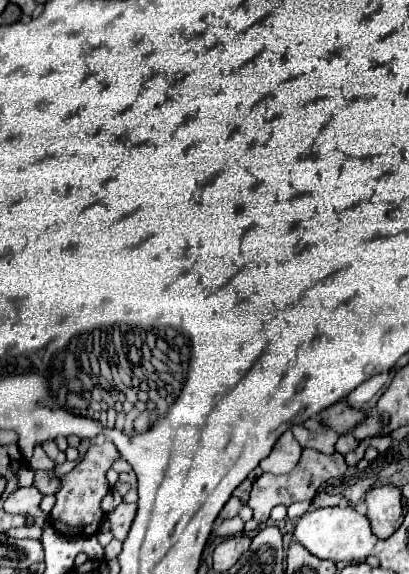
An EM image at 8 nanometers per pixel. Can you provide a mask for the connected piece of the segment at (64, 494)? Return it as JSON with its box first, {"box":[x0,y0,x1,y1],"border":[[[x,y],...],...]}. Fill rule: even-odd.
{"box":[50,440,120,538],"border":[[[106,440],[104,444],[92,444],[88,448],[82,462],[62,478],[62,488],[56,494],[56,504],[50,512],[54,530],[58,530],[64,536],[78,536],[78,538],[86,538],[86,536],[92,536],[98,532],[102,516],[104,516],[104,512],[100,508],[100,500],[108,492],[106,472],[112,468],[112,464],[118,458],[120,458],[120,454],[110,440]]]}

